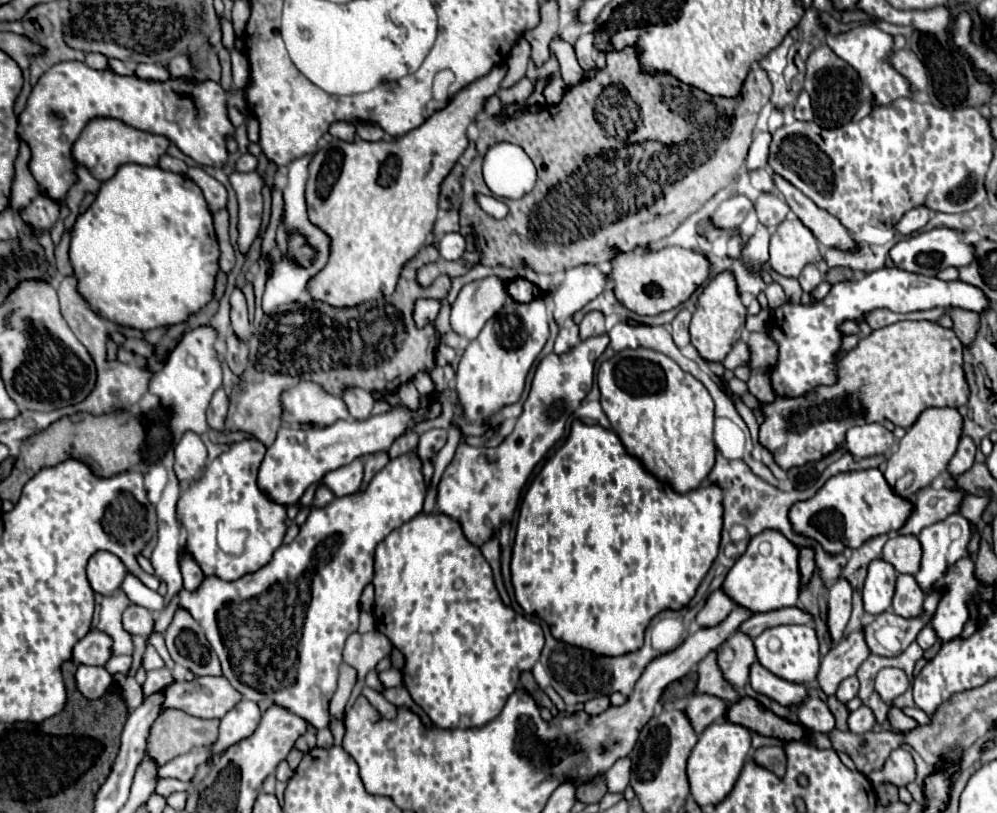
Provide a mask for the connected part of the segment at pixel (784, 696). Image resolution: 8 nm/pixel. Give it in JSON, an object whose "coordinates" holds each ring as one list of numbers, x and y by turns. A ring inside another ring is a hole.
{"coordinates":[[757,661,751,665,751,687,757,693,763,693,763,695,771,697,771,699,775,699,777,703,781,703,785,707,799,707,809,695,807,685,779,679,777,675,767,671]]}

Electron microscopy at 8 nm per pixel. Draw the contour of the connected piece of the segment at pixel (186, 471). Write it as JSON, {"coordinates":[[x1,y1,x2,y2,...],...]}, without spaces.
{"coordinates":[[185,433,175,449,175,473,179,481,197,479,207,463,207,449,199,435]]}

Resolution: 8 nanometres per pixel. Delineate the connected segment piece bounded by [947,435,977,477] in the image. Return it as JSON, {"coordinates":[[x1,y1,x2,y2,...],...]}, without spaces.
{"coordinates":[[967,435,961,437,957,453,953,455,953,459,951,459,949,467,947,467,947,473,955,477,955,475,961,475,963,471,967,471,975,461,975,451,977,451,977,447,975,447,973,439,967,437]]}

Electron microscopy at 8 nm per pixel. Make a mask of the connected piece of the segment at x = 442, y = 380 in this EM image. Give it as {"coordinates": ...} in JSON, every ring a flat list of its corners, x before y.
{"coordinates":[[451,365,435,367,435,369,431,371,431,379,433,379,433,383,435,383,435,391,433,391,433,393,443,395,443,391,449,389,449,383,451,383,453,377,455,377,455,371,451,369]]}

